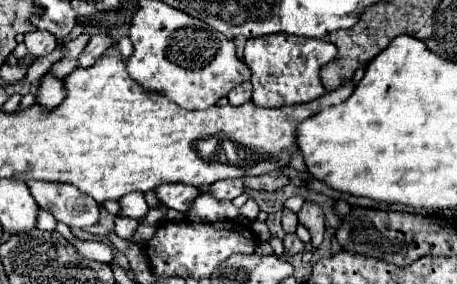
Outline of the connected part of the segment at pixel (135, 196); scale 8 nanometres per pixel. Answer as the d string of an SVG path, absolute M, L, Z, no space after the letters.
M129 193L121 197L121 215L139 219L139 217L145 217L147 211L149 211L149 205L145 203L143 193Z

